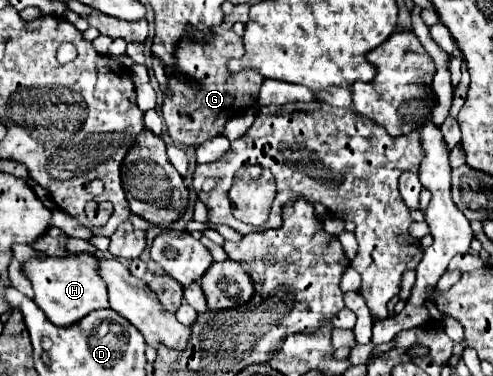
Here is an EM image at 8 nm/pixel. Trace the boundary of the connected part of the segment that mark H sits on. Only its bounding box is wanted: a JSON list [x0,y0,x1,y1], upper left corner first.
[23,252,109,326]

